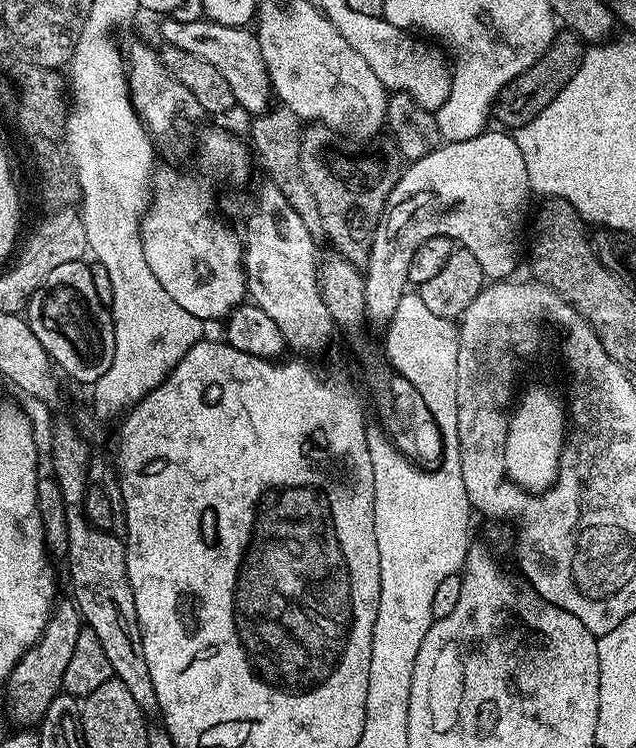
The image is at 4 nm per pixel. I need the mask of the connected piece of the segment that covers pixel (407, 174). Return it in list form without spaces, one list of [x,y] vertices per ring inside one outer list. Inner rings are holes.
[[[504,130],[492,131],[482,131],[466,142],[441,143],[440,147],[426,154],[426,158],[411,161],[401,171],[394,190],[390,190],[384,211],[370,233],[368,263],[364,272],[366,320],[369,325],[386,326],[392,321],[394,310],[398,310],[398,302],[409,287],[410,258],[414,258],[418,246],[430,238],[449,236],[457,245],[470,248],[487,279],[492,282],[509,279],[513,273],[512,264],[522,260],[520,231],[526,228],[524,207],[530,197],[526,161],[522,159],[522,150],[518,150],[515,135]]]

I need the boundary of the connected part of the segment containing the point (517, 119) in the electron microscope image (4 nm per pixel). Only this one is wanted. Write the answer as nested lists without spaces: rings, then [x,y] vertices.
[[[567,30],[557,31],[546,54],[542,54],[542,58],[538,58],[538,62],[534,62],[534,66],[522,70],[522,74],[518,74],[518,78],[514,78],[510,82],[506,82],[506,86],[502,86],[502,90],[496,95],[494,105],[495,123],[497,120],[500,123],[497,125],[508,130],[515,130],[526,126],[526,122],[538,118],[538,114],[542,114],[542,110],[546,110],[546,106],[550,106],[550,102],[554,102],[554,98],[558,98],[558,94],[564,89],[566,82],[570,82],[570,78],[574,78],[574,74],[578,74],[578,66],[582,66],[585,51],[585,41],[580,37]]]

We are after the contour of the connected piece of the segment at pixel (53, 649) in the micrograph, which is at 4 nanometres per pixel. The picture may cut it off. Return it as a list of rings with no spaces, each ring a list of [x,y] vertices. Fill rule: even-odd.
[[[68,598],[63,600],[61,599],[53,607],[42,634],[29,646],[26,654],[22,654],[22,658],[8,675],[6,681],[8,709],[6,712],[13,725],[39,725],[50,702],[54,702],[54,698],[61,695],[66,666],[70,662],[70,657],[74,655],[74,646],[78,642],[78,634],[82,627],[80,611],[76,609],[75,603]]]

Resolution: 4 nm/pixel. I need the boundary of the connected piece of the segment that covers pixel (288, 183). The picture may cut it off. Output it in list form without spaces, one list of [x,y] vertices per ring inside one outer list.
[[[283,106],[269,107],[267,112],[255,117],[252,124],[252,148],[256,151],[256,156],[260,159],[260,164],[264,167],[267,179],[277,188],[282,190],[282,198],[298,210],[298,218],[306,222],[306,230],[314,238],[324,236],[322,218],[318,214],[318,202],[314,202],[314,194],[310,194],[310,186],[306,186],[306,178],[302,174],[300,165],[300,133],[302,131],[302,121],[294,110]]]

